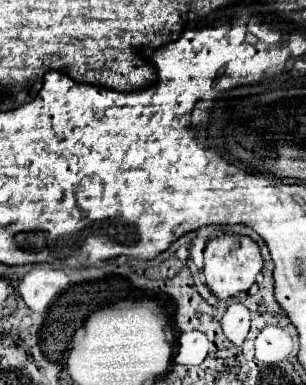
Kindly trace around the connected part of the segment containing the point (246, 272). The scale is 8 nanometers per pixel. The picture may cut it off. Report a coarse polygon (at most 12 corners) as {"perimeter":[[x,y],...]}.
{"perimeter":[[216,237],[204,277],[218,299],[248,291],[264,267],[250,237]]}

